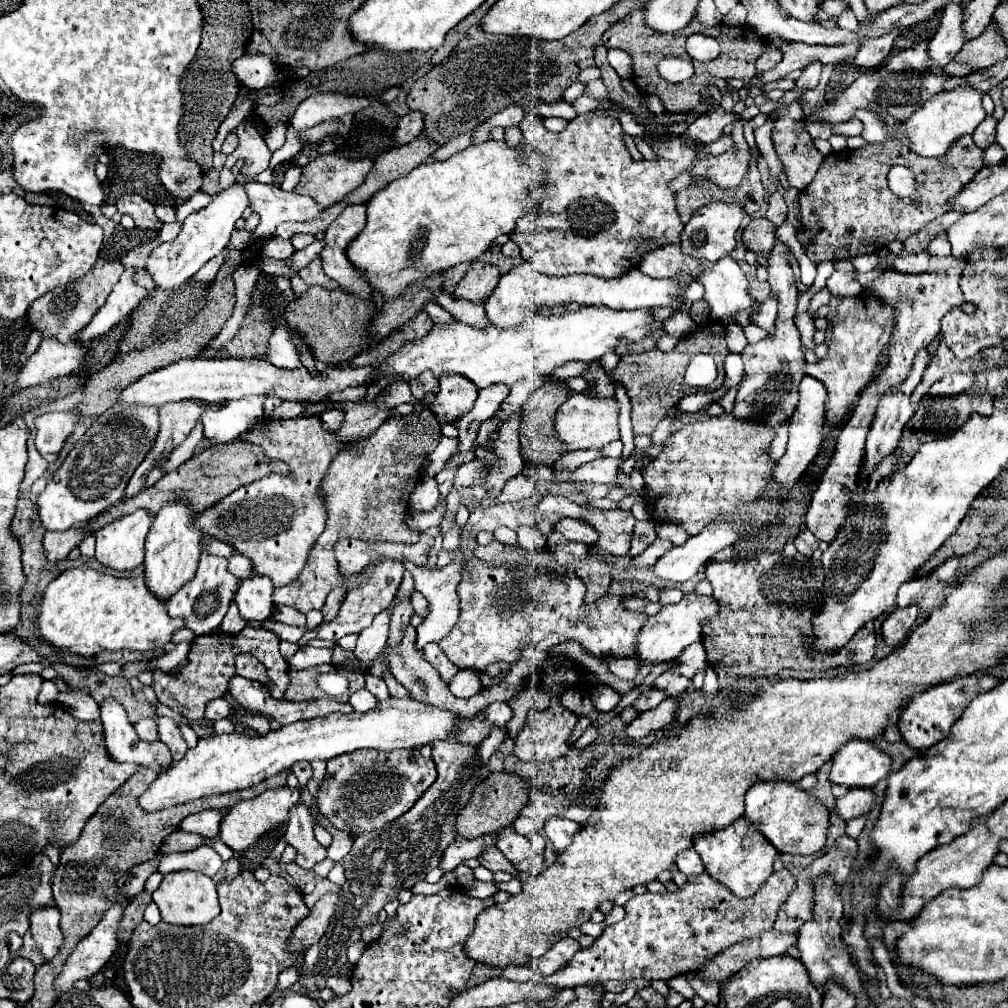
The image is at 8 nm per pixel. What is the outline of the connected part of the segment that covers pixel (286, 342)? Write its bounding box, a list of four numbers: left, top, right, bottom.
[266,324,300,368]

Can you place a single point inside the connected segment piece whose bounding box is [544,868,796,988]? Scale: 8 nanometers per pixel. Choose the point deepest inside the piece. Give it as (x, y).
(662, 936)

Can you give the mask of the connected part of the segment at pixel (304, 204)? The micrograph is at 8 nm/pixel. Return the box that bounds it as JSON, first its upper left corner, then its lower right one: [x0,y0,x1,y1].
[244,182,322,238]

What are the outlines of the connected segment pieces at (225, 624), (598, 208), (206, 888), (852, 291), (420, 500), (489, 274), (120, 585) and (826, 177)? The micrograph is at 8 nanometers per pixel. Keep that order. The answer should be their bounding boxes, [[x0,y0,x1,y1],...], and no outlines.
[[222,598,246,634],[512,114,748,276],[152,872,220,926],[826,272,864,298],[408,476,440,512],[452,260,500,304],[34,566,182,658],[798,136,982,262]]

